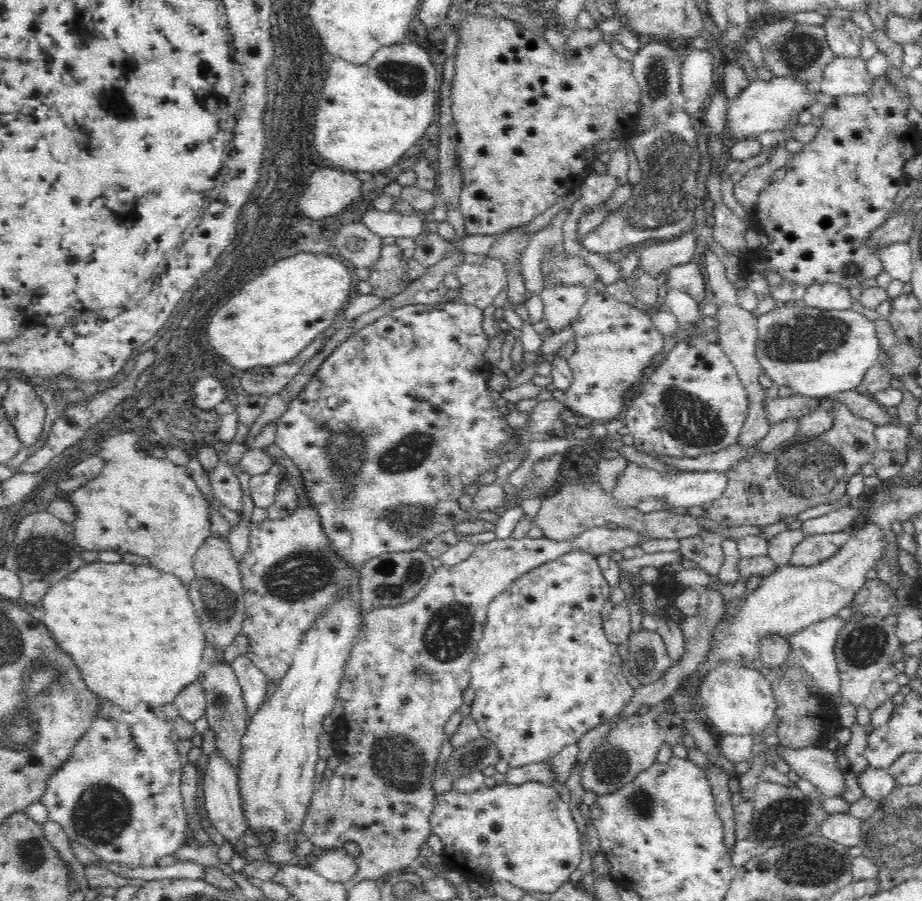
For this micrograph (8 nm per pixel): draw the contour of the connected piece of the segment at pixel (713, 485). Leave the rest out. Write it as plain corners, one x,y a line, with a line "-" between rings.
629,461
623,473
617,478
613,497
618,506
634,508
647,498
661,498
665,508
690,508
690,506
707,507
713,500
720,498
727,485
727,473
680,471
676,474
662,473
658,470
640,466

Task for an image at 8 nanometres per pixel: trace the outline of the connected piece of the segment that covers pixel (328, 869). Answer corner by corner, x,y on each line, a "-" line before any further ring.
343,847
325,849
315,861
316,863
312,869
324,879
332,882
346,884
358,872
358,864
355,857
348,854

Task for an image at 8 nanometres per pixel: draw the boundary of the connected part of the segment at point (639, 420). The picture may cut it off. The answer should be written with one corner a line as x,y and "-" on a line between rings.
693,335
676,343
654,374
642,381
640,396
632,400
623,413
629,440
636,451
656,458
658,455
682,458
718,452
737,444
750,403
735,366
717,342
708,342
704,337

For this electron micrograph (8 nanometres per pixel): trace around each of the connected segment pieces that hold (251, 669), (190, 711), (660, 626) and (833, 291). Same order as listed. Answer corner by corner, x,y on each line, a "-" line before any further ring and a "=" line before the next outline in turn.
248,655
239,656
231,666
242,689
247,715
254,716
254,713
266,700
265,694
268,691
266,675
249,660
=
196,679
184,687
173,700
182,719
194,724
205,716
207,709
206,691
203,682
=
644,609
641,611
643,612
642,628
648,632
656,632
662,638
670,659
674,663
679,662
685,652
684,633
679,623
665,617
648,615
=
813,282
805,288
803,300
811,307
830,309
850,309
854,299
850,296
848,289
836,284

